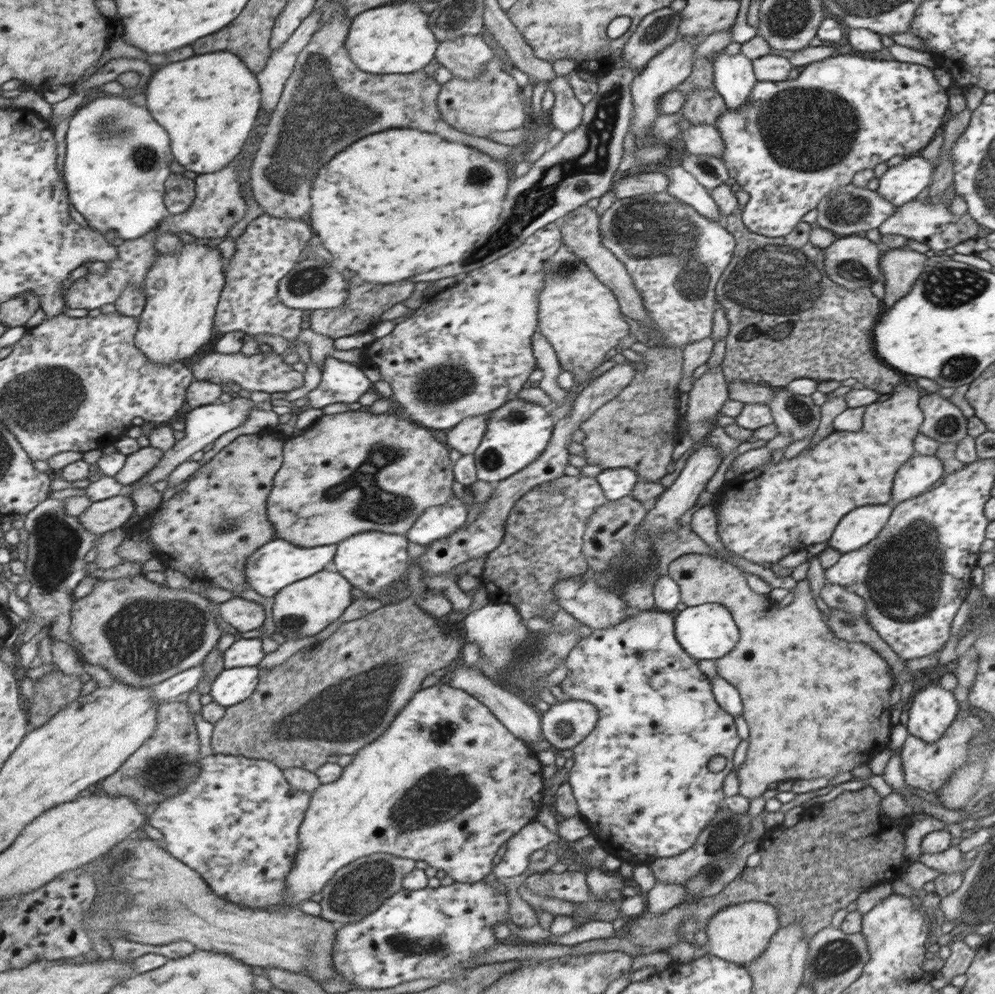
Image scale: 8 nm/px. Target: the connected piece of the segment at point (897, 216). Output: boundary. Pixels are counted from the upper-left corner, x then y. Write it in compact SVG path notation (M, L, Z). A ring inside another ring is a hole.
M916 199L897 206L895 212L878 226L880 236L896 234L897 236L904 236L906 239L911 238L917 242L923 242L932 252L943 251L966 240L975 239L977 238L975 235L977 230L979 230L979 224L967 212L963 216L955 216L943 203L928 202L927 200L919 202Z

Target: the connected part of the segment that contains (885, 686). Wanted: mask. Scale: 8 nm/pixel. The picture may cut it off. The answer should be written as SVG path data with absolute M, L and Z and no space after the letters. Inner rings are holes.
M685 554L675 558L667 568L667 577L669 577L675 585L679 587L680 602L686 607L698 606L706 603L716 603L723 605L736 623L736 627L742 631L742 639L728 653L728 655L716 659L715 670L718 675L726 680L740 696L742 706L742 717L748 726L748 749L743 763L736 772L738 780L738 794L743 798L752 799L767 790L767 785L771 782L784 782L793 780L815 780L815 778L829 778L842 772L850 772L858 764L869 764L869 760L884 748L889 748L889 744L893 744L893 688L897 688L897 676L891 676L889 664L885 660L885 656L881 656L881 652L877 652L877 648L871 648L869 643L857 644L845 642L841 640L841 636L837 636L837 632L833 632L833 628L829 628L829 615L821 612L821 600L817 600L817 592L813 592L813 588L809 588L806 579L800 580L795 589L793 601L788 606L778 609L777 604L769 601L768 596L759 595L749 587L745 580L745 572L739 570L735 565L720 559L719 557L706 556L703 554Z

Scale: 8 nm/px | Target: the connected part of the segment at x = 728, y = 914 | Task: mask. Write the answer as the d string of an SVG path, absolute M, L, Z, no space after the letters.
M747 901L727 904L707 921L704 932L707 935L707 954L744 967L754 962L768 948L777 931L775 908L761 901Z

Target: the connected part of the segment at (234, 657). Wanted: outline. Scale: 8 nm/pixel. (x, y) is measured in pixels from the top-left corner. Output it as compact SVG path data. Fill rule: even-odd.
M239 638L229 650L224 652L224 669L257 667L265 658L263 642L257 638Z

